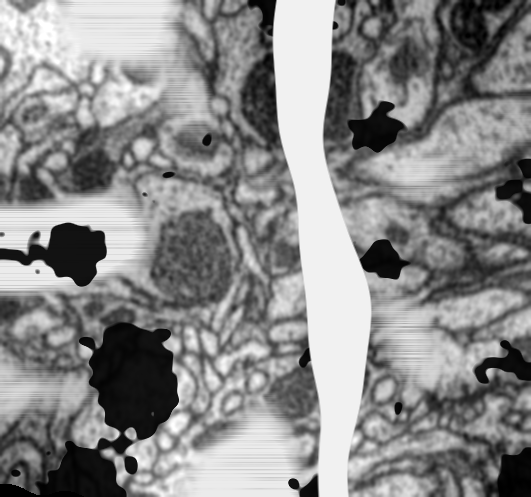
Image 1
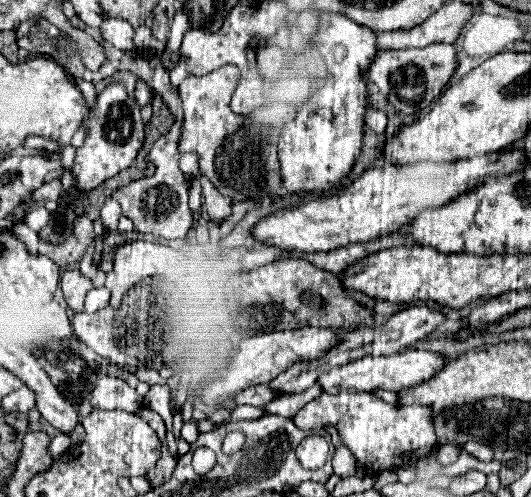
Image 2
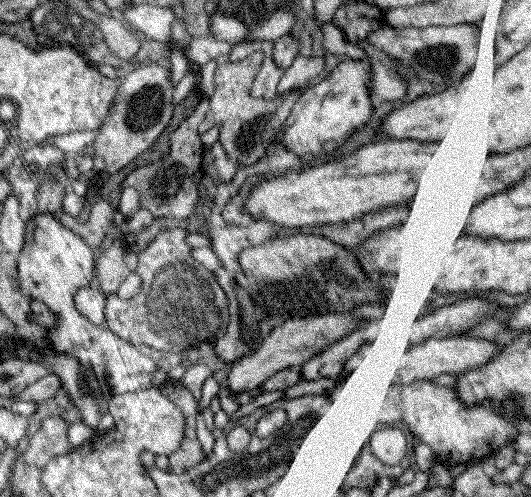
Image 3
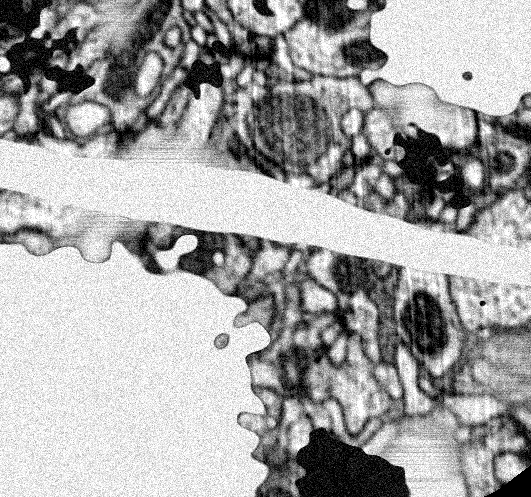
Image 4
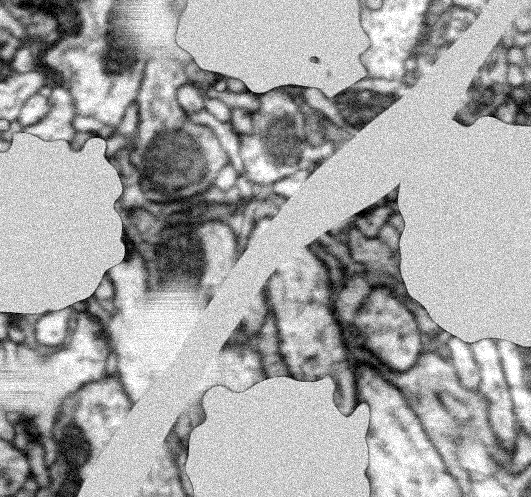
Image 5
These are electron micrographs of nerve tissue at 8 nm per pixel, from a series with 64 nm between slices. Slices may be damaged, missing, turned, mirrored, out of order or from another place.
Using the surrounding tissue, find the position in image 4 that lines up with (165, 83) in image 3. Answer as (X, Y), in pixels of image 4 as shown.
(426, 354)

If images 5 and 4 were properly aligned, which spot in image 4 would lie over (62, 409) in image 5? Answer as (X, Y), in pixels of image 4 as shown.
(11, 224)

